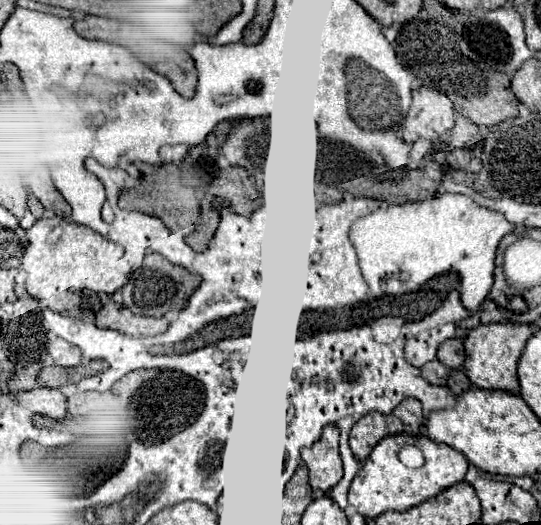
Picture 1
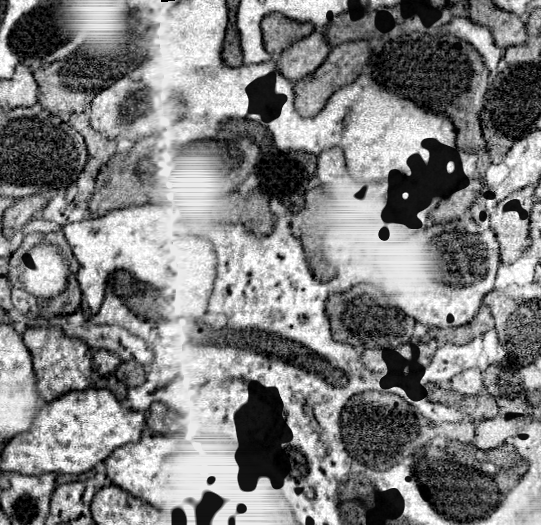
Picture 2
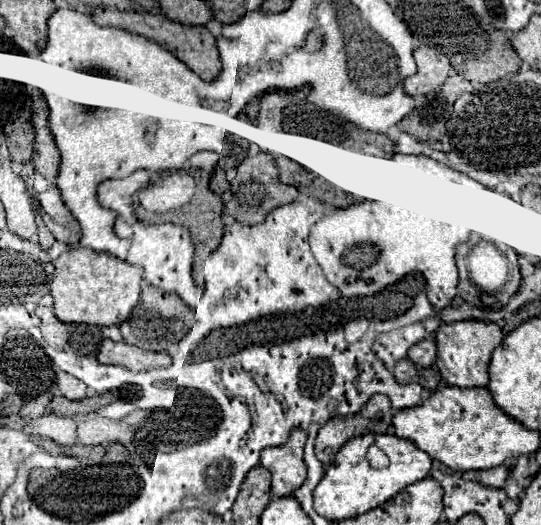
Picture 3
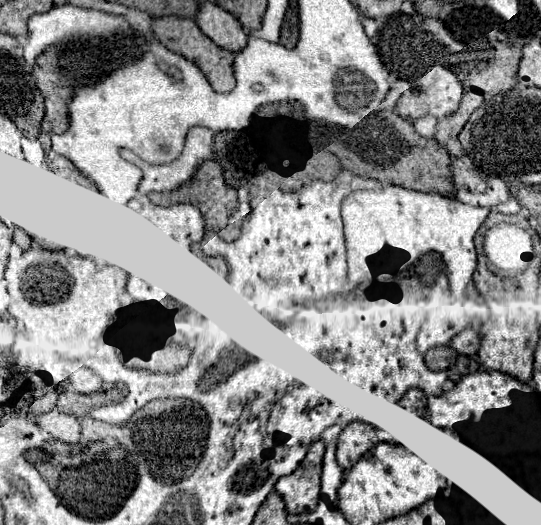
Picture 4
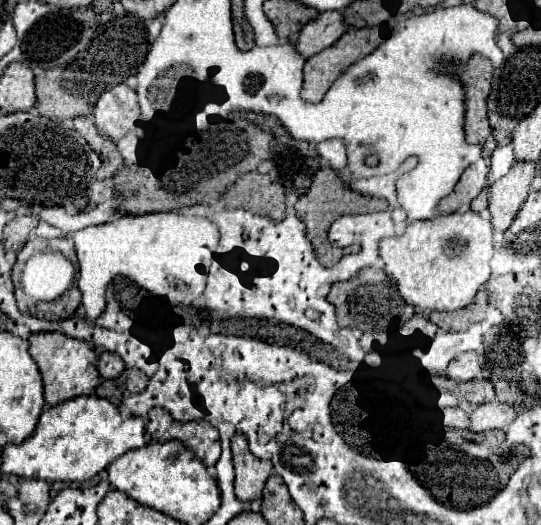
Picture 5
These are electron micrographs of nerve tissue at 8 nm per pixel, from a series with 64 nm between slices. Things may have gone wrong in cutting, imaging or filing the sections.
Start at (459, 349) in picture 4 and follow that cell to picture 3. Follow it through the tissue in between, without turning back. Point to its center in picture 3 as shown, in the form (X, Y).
(424, 353)

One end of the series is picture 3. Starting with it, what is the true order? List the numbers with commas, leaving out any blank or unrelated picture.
3, 1, 5, 4, 2

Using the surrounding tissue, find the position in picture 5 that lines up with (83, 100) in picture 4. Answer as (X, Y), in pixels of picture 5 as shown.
(444, 106)

